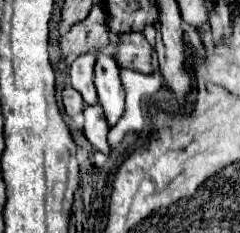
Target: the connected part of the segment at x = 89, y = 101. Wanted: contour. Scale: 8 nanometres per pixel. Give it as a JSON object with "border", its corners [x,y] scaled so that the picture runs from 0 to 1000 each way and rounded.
{"border":[[[354,227],[321,245],[288,296],[296,365],[321,382],[354,433],[354,451],[396,451],[404,442],[404,391],[388,365],[388,288],[396,288],[396,227]]]}

